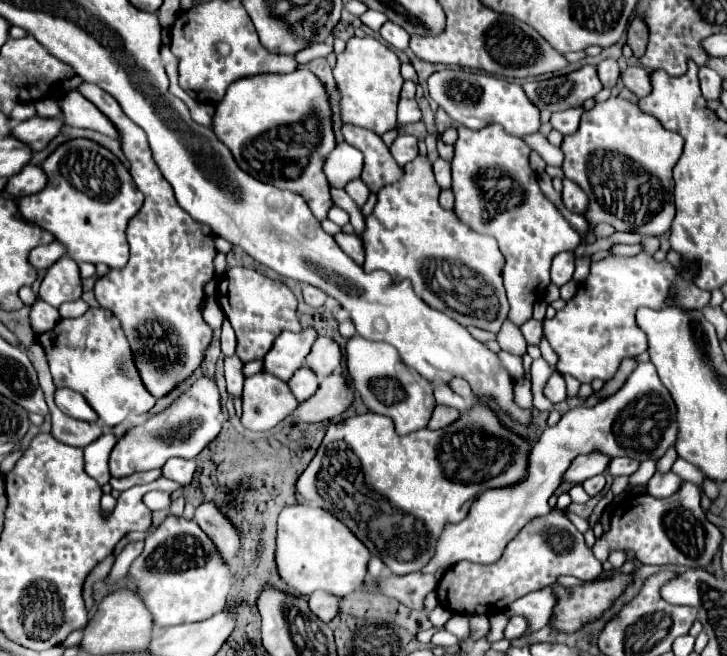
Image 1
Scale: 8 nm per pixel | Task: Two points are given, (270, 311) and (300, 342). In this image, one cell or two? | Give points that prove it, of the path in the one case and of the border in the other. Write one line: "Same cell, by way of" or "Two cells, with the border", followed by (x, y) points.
Two cells, with the border (263, 359), (272, 348), (276, 337), (282, 331), (300, 332), (303, 329)

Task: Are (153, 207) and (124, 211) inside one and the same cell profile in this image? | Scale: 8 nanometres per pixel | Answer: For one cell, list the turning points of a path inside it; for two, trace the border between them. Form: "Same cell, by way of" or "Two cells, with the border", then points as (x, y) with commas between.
Two cells, with the border (111, 268), (121, 269), (128, 264), (128, 223), (140, 211), (145, 199), (144, 194), (134, 183), (129, 169)

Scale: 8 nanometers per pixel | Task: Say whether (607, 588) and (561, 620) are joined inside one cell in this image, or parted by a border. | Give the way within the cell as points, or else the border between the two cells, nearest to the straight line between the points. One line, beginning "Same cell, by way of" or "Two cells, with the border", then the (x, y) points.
Same cell, by way of (589, 595), (572, 615)

